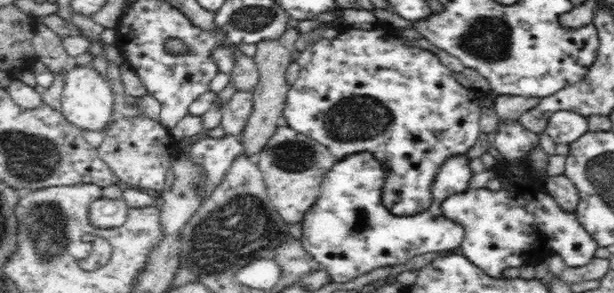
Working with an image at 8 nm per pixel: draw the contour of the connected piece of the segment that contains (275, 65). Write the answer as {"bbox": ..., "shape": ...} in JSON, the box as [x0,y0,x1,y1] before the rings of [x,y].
{"bbox":[239,22,298,156],"shape":[[[291,22],[289,28],[286,28],[284,33],[280,34],[280,37],[268,38],[256,44],[257,51],[253,61],[258,68],[260,81],[252,91],[254,109],[252,109],[252,113],[248,117],[248,123],[246,123],[244,131],[239,136],[246,156],[262,151],[262,148],[277,130],[278,117],[283,115],[287,93],[291,86],[286,82],[284,74],[289,65],[293,63],[292,53],[295,51],[294,43],[296,43],[298,37],[298,29],[294,27],[294,22]]]}

